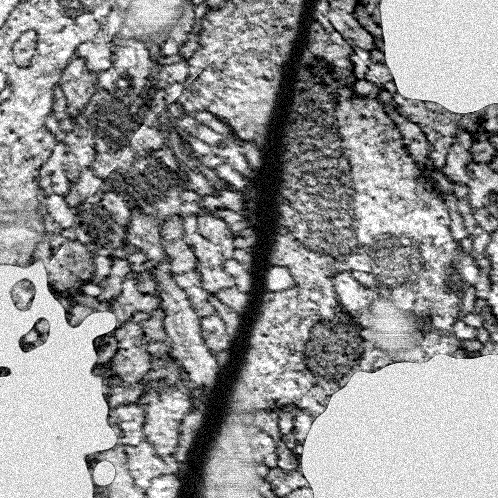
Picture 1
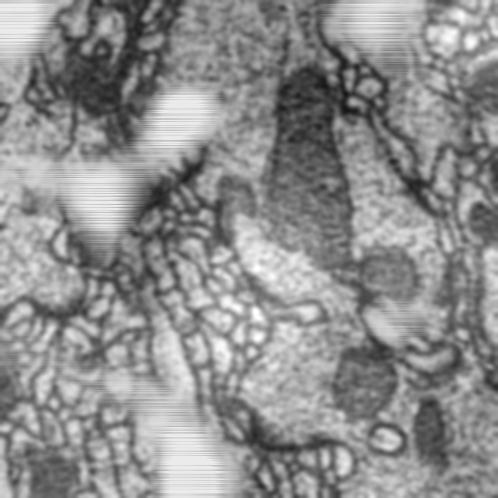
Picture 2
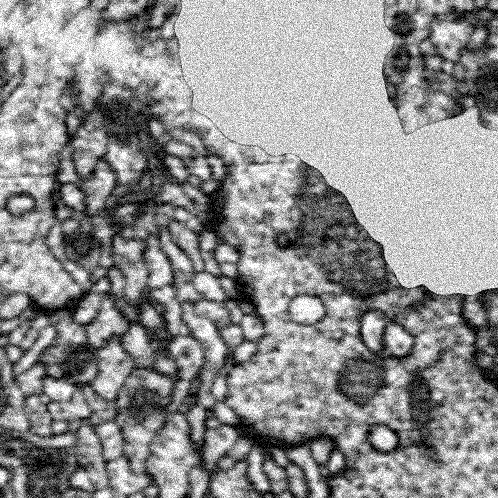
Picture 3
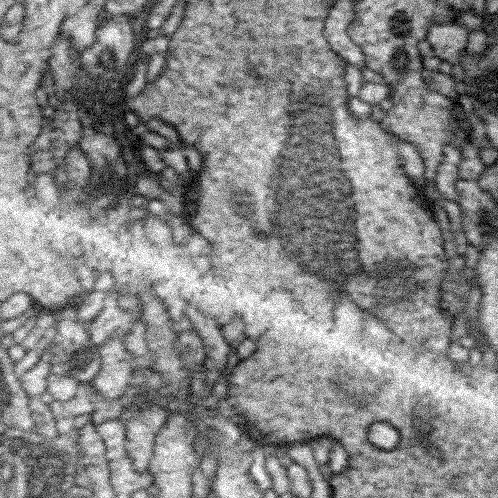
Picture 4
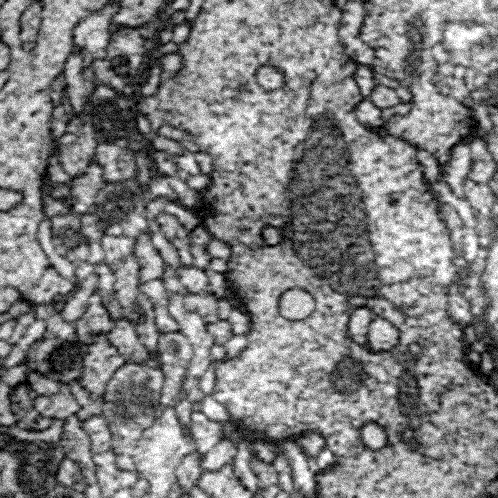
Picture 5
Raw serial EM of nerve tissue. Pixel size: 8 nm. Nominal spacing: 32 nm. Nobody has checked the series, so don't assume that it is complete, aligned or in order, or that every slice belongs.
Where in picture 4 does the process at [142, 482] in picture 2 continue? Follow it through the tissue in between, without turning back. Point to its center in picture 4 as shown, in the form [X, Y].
[125, 480]

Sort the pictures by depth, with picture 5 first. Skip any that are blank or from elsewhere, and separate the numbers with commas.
5, 3, 4, 1, 2

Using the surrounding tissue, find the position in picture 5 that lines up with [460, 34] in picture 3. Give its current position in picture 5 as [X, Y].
[471, 39]

